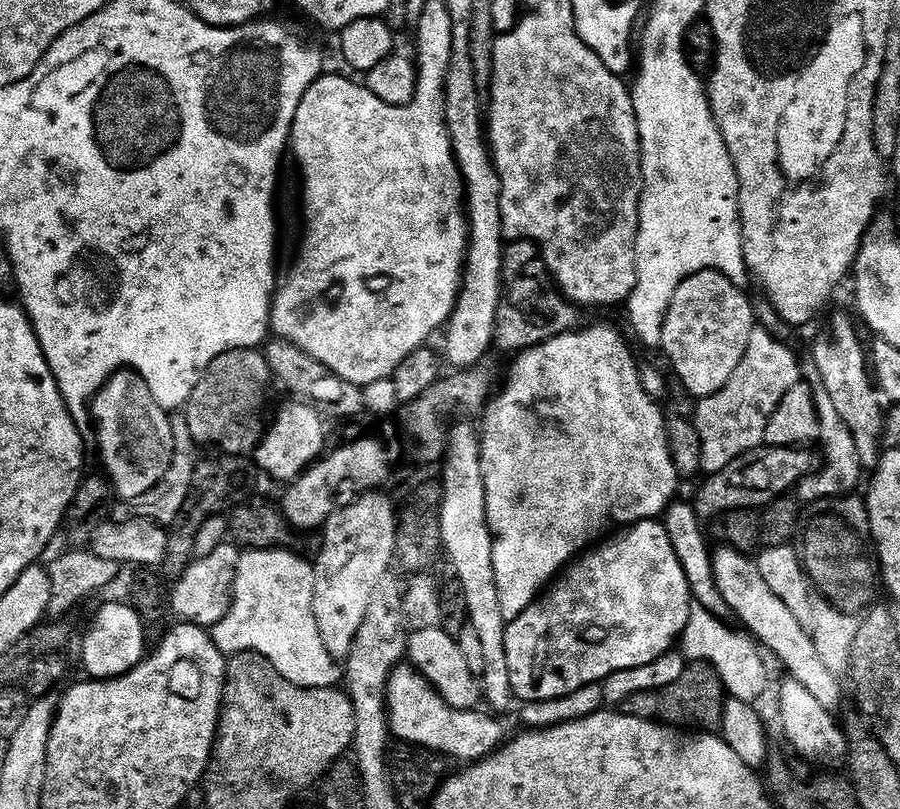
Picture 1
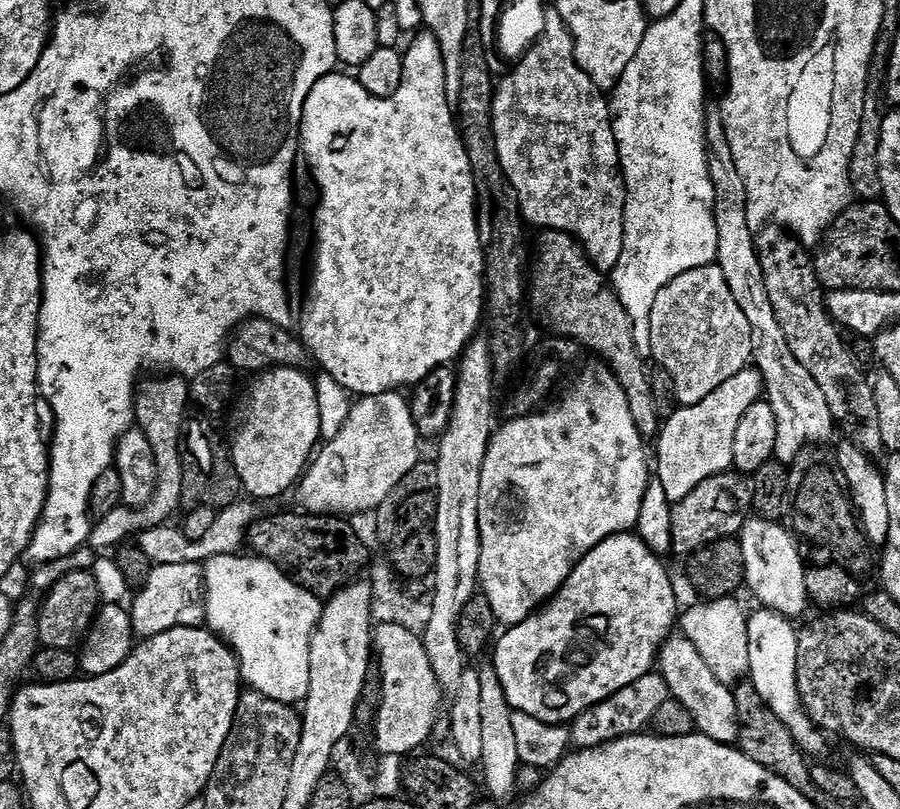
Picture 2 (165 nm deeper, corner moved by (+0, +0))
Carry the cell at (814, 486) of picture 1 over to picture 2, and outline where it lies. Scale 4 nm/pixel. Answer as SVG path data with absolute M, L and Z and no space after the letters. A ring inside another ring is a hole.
M718 110L705 113L707 122L708 169L715 192L715 226L718 227L717 264L726 277L726 284L741 307L750 324L750 340L753 365L763 376L765 399L774 412L778 426L775 438L775 459L791 465L797 454L810 442L822 442L836 432L836 423L826 403L826 394L819 389L818 382L810 375L810 370L798 362L785 340L782 326L775 317L770 296L766 291L765 276L762 274L761 260L756 249L755 233L748 218L748 195L730 154L728 139L725 136L724 119Z

